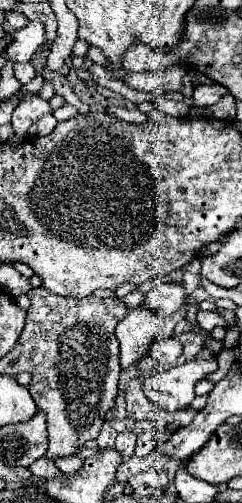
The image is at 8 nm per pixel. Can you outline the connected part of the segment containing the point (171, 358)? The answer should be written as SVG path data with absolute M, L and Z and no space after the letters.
M165 337L165 339L157 339L151 345L149 355L157 357L157 361L161 365L175 365L177 357L183 353L183 343L175 337Z

